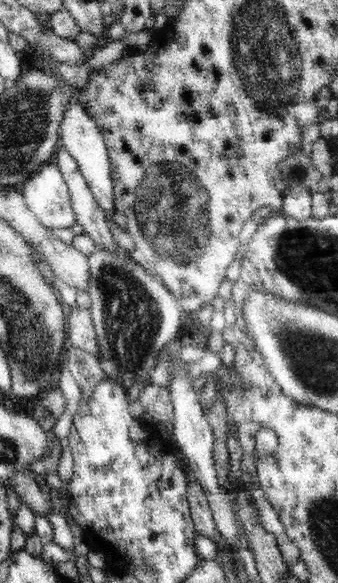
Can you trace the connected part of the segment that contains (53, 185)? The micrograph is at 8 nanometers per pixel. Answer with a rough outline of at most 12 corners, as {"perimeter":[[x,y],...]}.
{"perimeter":[[57,164],[23,182],[27,208],[52,230],[77,228]]}

